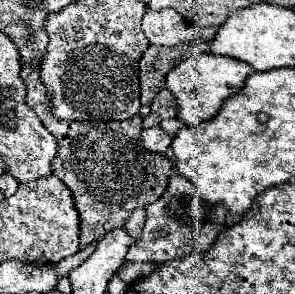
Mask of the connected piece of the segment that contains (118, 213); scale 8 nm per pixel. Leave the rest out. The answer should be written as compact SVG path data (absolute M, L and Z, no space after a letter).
M25 69L21 77L27 85L27 105L57 139L53 175L73 191L81 217L81 249L109 231L123 227L133 209L155 203L163 195L171 175L171 161L165 155L149 153L141 145L143 119L139 115L129 121L101 121L101 125L97 125L97 121L59 121L49 109L47 89L37 69Z

